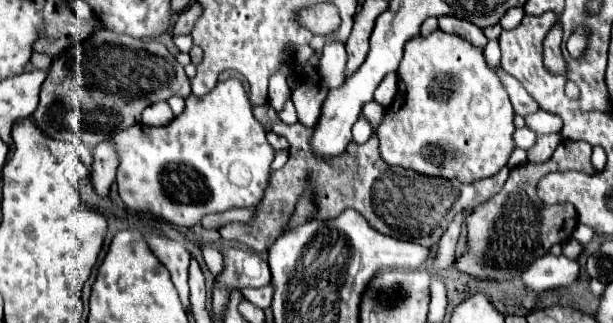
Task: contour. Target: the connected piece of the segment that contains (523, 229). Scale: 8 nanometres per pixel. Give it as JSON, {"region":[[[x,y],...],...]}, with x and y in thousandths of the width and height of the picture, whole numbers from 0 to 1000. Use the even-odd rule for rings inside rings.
{"region":[[[917,437],[894,505],[858,505],[838,517],[819,591],[790,628],[790,641],[770,653],[763,672],[763,771],[750,802],[744,802],[741,827],[777,864],[842,864],[848,858],[848,839],[861,827],[861,814],[891,789],[900,759],[917,752],[920,740],[927,746],[943,690],[940,647],[930,628],[887,635],[874,604],[874,573],[887,542],[900,529],[936,523],[949,536],[969,536],[962,480],[966,455],[959,443]]]}

